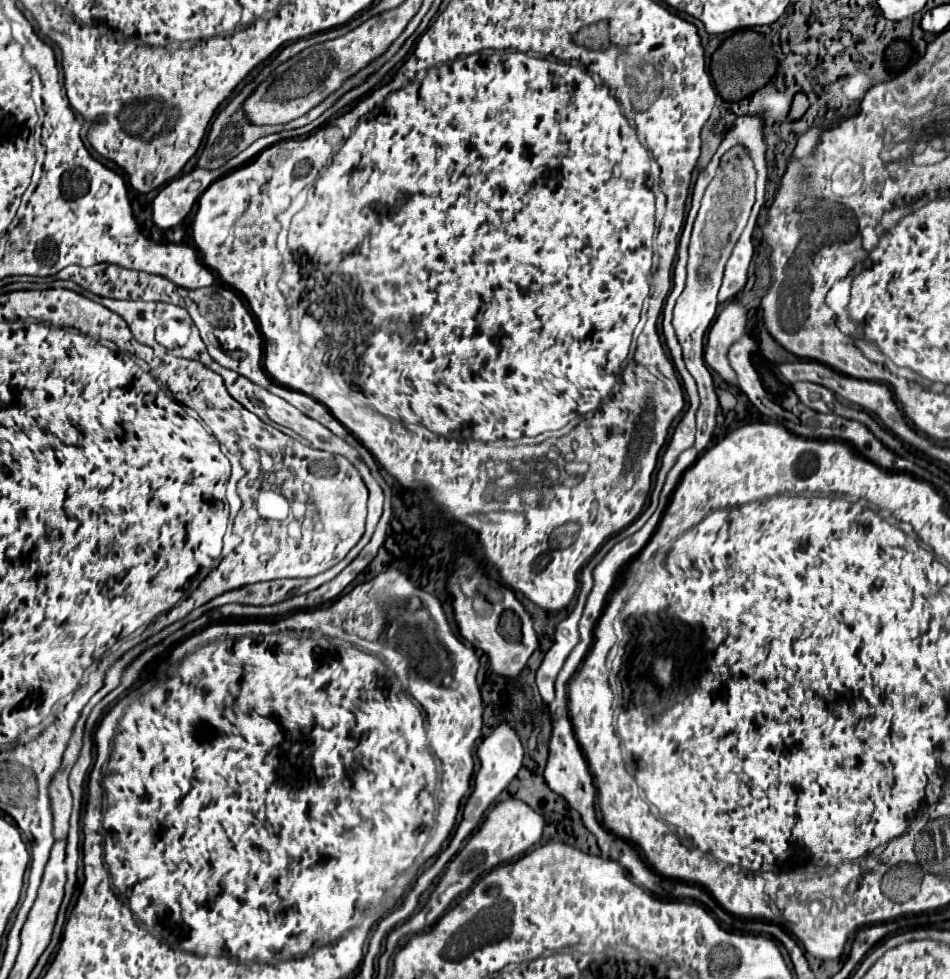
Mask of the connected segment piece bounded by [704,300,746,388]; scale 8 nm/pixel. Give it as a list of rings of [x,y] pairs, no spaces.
[[[732,300],[718,314],[718,318],[708,334],[704,360],[714,372],[720,374],[720,378],[730,388],[736,388],[738,380],[736,380],[736,374],[734,374],[726,354],[728,354],[728,348],[734,342],[738,342],[738,338],[744,336],[744,332],[746,332],[746,308],[738,300]]]

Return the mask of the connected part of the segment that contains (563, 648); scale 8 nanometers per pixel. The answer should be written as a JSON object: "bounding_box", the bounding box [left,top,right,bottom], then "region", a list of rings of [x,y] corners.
{"bounding_box":[536,634,578,704],"region":[[[558,634],[554,638],[552,648],[546,652],[546,656],[536,672],[536,686],[546,704],[550,704],[554,700],[554,680],[576,644],[578,644],[578,638],[574,638],[572,634],[568,634],[568,636]]]}

